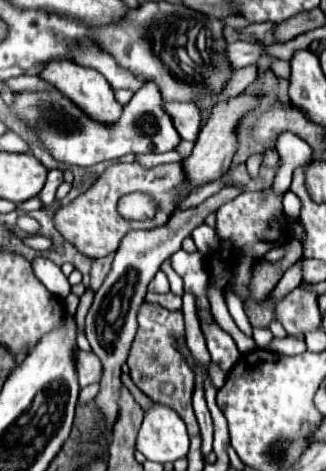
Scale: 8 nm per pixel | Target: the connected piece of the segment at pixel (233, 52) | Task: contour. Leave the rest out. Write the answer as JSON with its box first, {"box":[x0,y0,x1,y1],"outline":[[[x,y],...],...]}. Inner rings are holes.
{"box":[227,42,263,70],"outline":[[[233,42],[233,44],[227,44],[227,60],[229,60],[229,66],[235,70],[235,68],[243,68],[243,66],[249,66],[249,64],[255,64],[259,60],[259,54],[261,54],[261,46],[263,44],[251,44],[251,42]]]}

